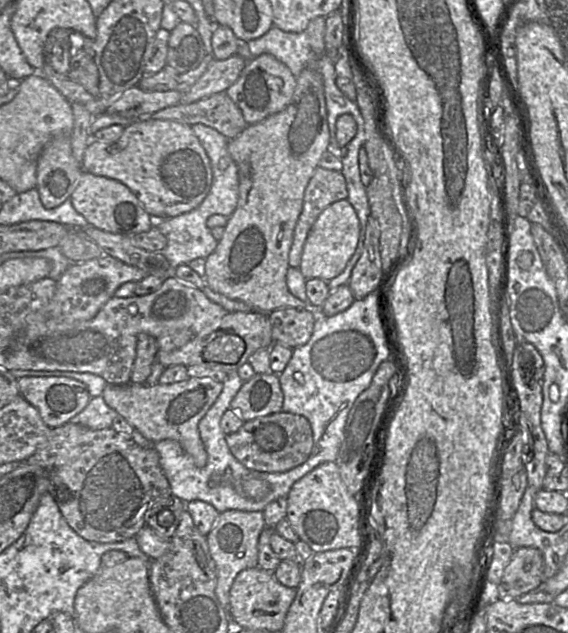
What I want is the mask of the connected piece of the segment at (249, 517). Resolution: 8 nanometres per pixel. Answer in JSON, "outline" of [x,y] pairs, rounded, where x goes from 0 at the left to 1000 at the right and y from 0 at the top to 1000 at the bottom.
{"outline":[[[398,806],[386,810],[379,829],[363,847],[371,882],[379,889],[379,940],[405,972],[405,930],[415,910],[428,900],[454,896],[454,852],[467,834],[461,807]]]}

